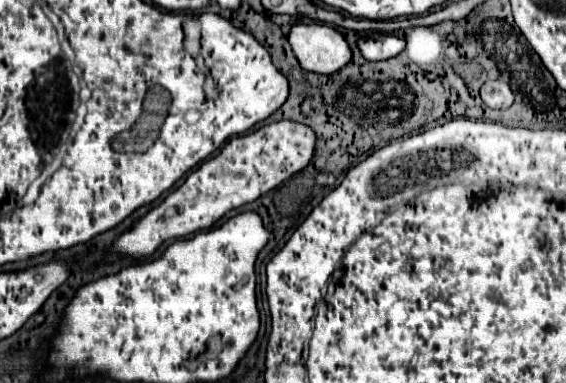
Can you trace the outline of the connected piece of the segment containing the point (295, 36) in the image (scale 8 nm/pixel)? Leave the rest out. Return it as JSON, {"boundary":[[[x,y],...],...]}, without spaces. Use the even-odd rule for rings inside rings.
{"boundary":[[[325,23],[293,25],[289,33],[289,43],[301,67],[305,71],[321,75],[331,75],[339,71],[353,57],[351,45],[347,43],[345,35]]]}

